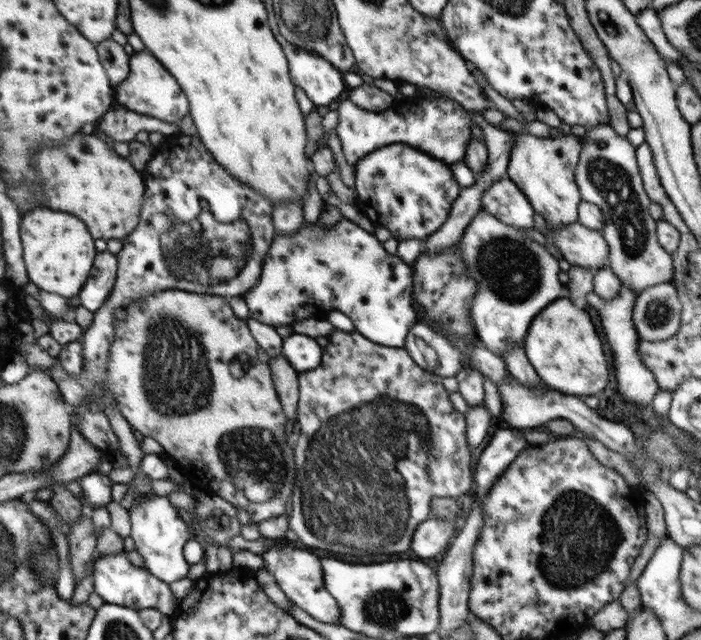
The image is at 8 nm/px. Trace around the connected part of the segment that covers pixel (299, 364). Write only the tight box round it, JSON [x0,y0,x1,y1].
[281,333,323,374]

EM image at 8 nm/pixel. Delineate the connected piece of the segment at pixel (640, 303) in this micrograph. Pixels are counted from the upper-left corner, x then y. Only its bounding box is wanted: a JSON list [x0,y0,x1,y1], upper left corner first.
[633,282,682,340]

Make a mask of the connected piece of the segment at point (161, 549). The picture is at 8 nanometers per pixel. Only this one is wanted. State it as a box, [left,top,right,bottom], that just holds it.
[128,493,190,585]

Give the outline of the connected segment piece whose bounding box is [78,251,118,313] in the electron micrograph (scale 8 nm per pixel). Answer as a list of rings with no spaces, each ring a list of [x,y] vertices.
[[[109,251],[102,252],[94,260],[94,278],[86,282],[86,290],[82,290],[80,302],[90,312],[96,312],[110,297],[117,277],[116,255]]]

